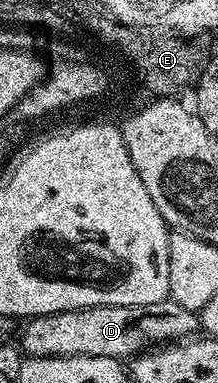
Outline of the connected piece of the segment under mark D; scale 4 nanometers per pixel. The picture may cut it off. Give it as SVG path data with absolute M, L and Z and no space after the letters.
M169 298L148 306L96 306L57 312L51 316L35 316L21 325L20 348L26 356L103 356L113 360L133 358L140 352L181 342L200 328L197 312L184 310Z

